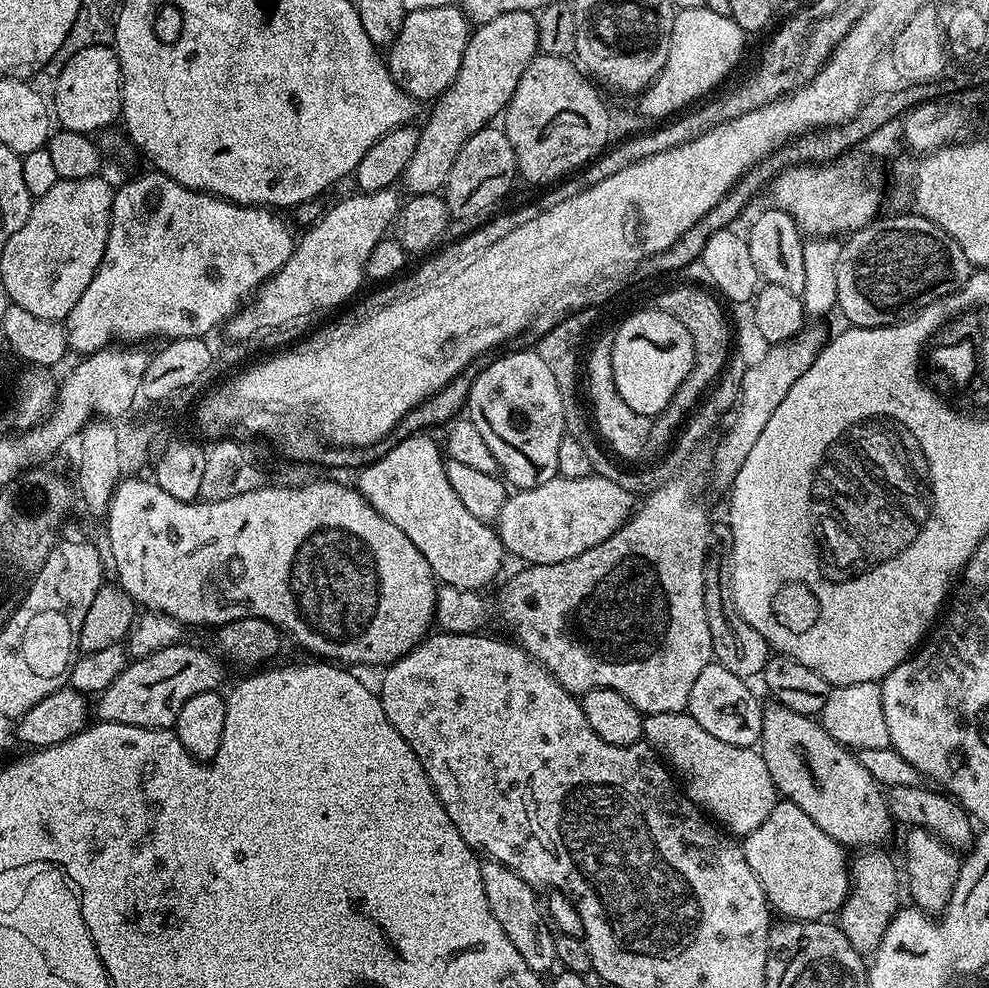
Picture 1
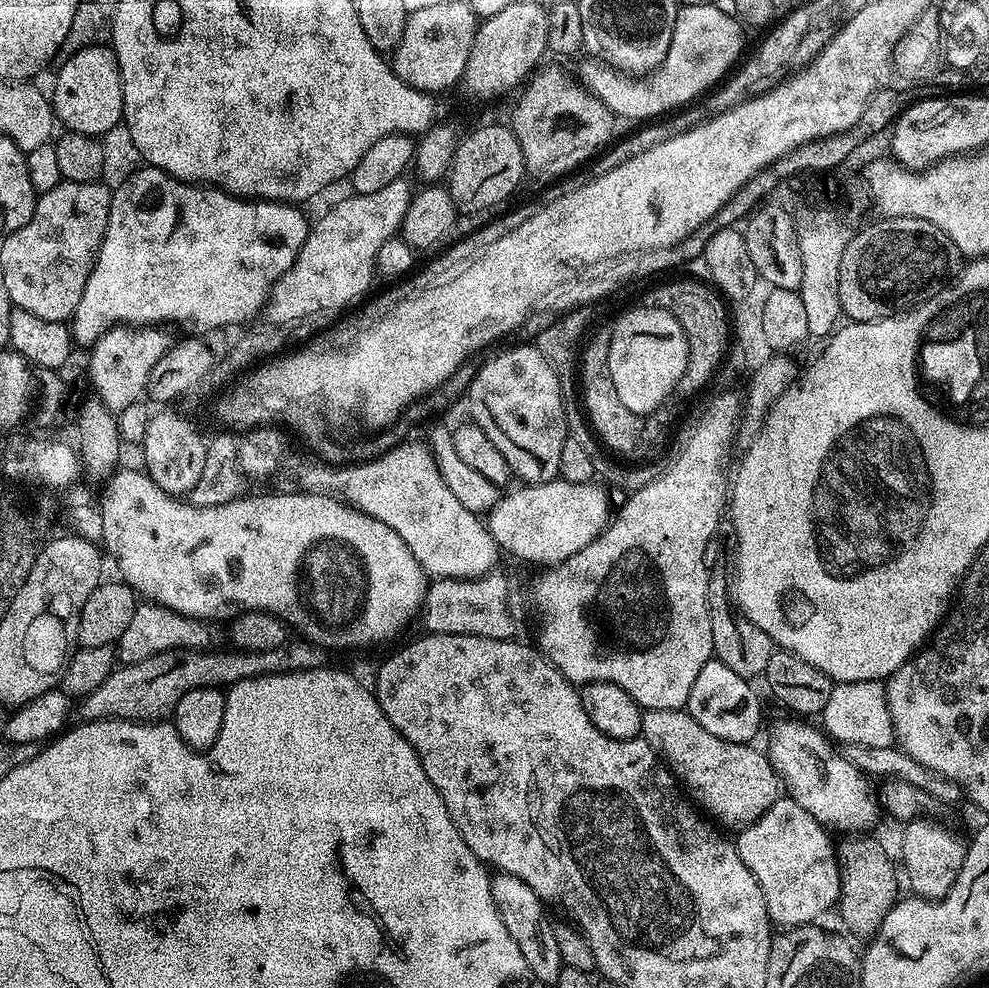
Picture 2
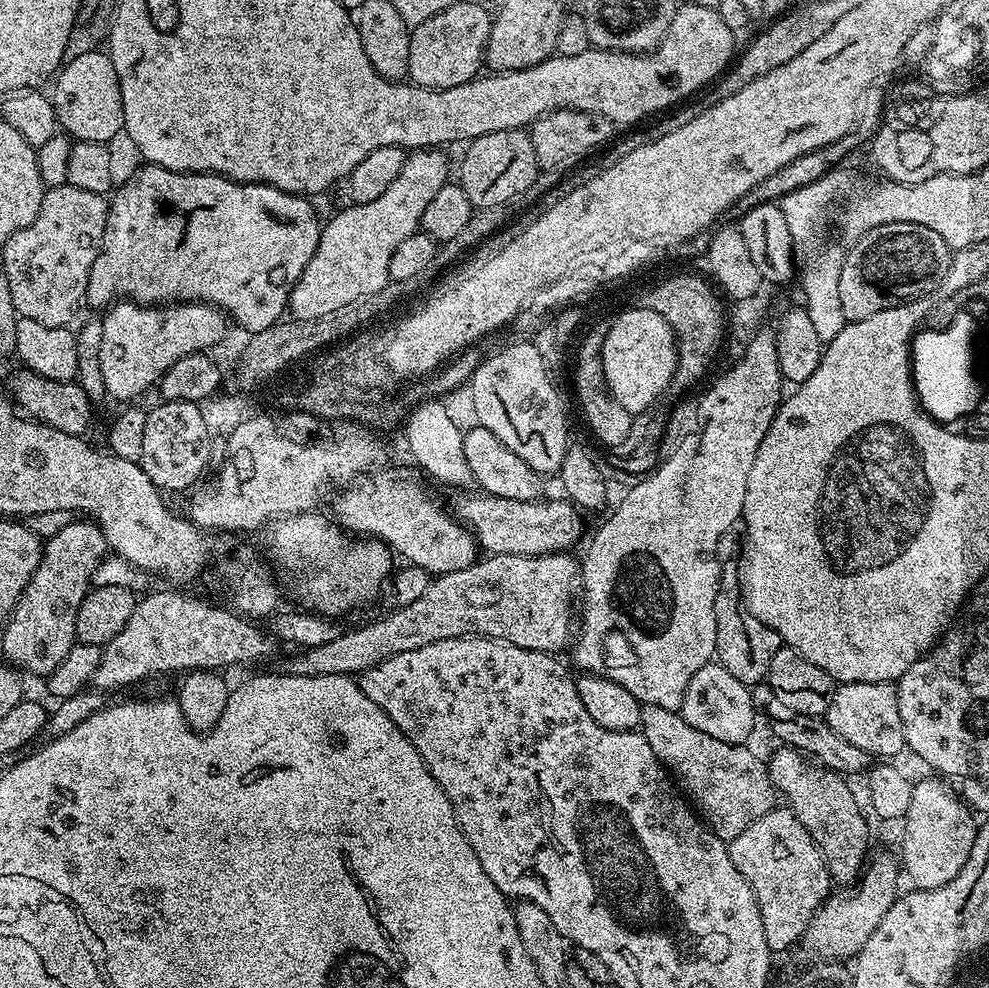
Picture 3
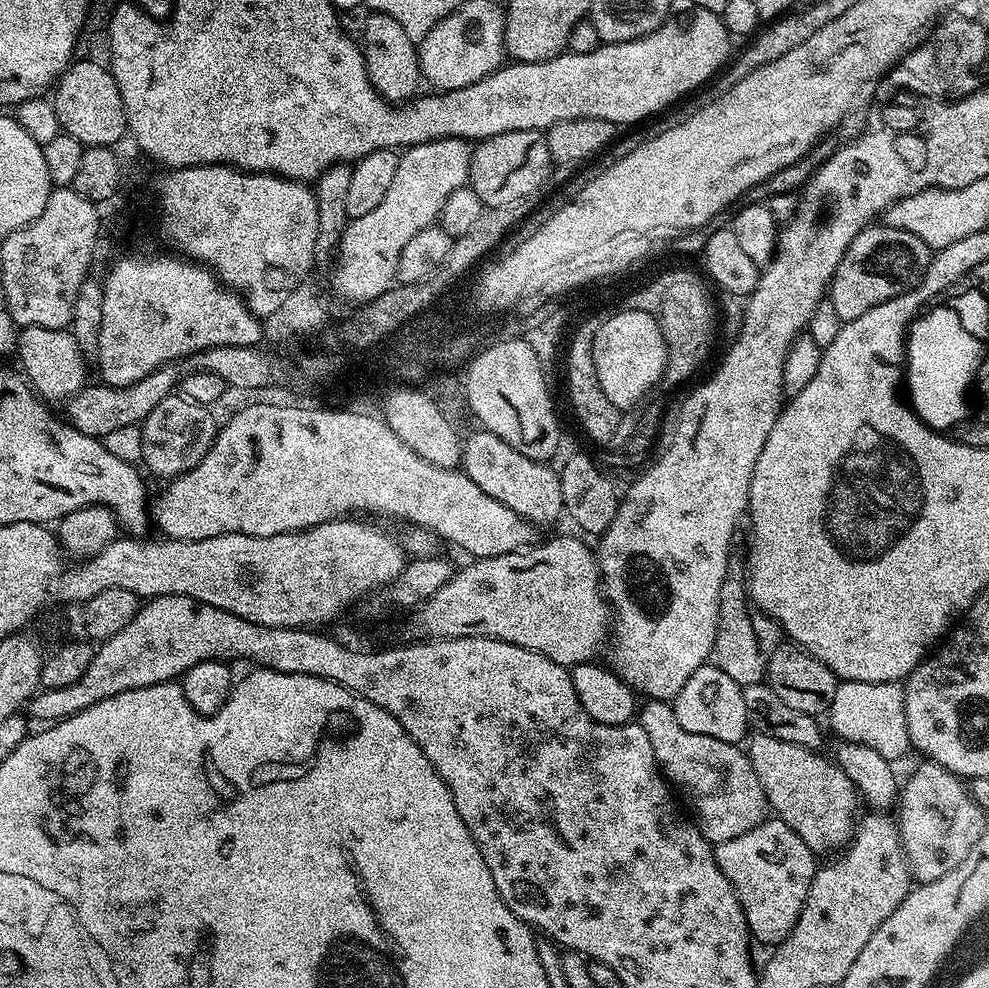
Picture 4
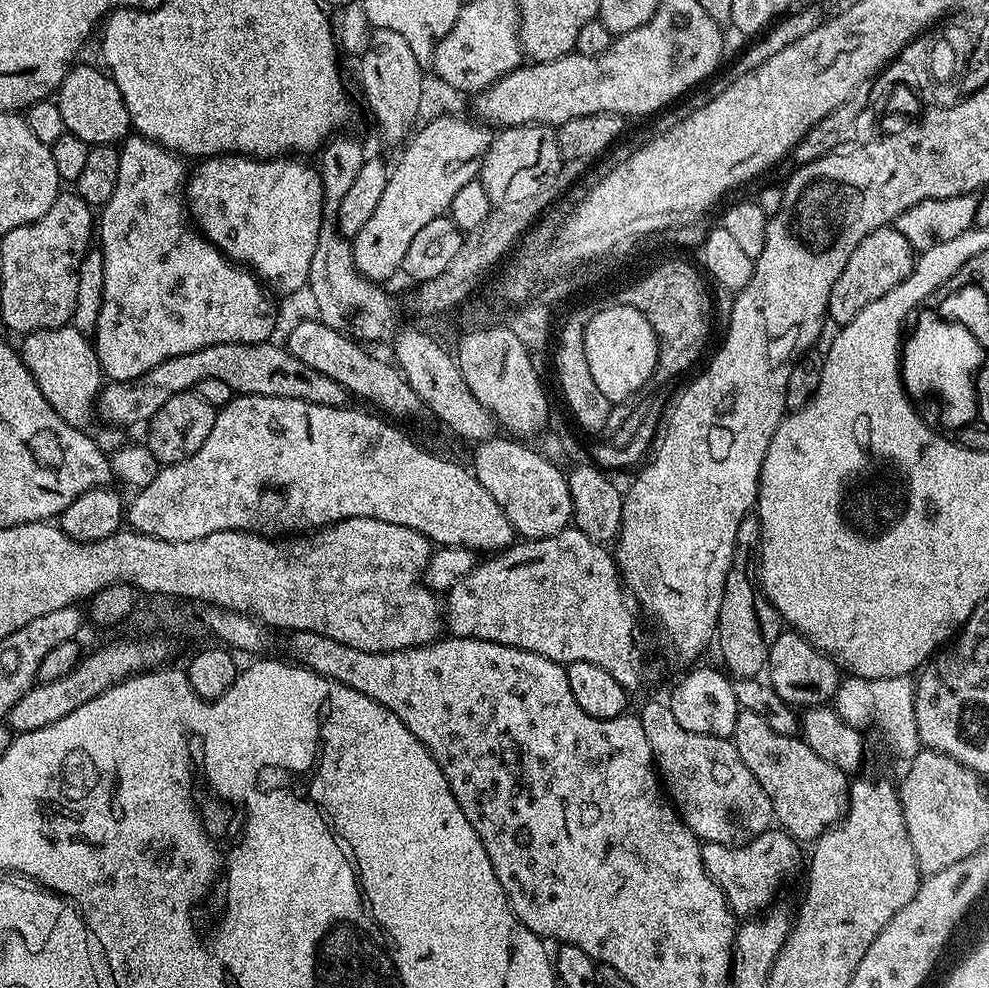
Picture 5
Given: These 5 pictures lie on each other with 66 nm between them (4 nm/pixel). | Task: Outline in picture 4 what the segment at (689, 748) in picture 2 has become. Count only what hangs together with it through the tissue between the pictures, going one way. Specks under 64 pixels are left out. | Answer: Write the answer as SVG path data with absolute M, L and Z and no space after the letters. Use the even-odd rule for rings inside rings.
M645 699L638 708L638 722L650 737L656 764L664 779L679 795L681 792L688 799L691 815L709 842L717 845L738 838L738 834L754 830L754 826L765 820L768 800L747 751L740 744L718 742L718 738L682 730L671 703L666 700Z

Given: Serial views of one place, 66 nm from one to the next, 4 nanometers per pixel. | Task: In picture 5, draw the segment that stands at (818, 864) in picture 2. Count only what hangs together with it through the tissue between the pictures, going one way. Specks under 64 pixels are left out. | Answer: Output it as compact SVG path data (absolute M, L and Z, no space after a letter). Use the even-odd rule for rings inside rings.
M769 830L755 836L748 844L729 846L727 844L701 843L700 853L704 869L720 887L726 902L737 918L751 918L767 909L773 903L780 883L787 876L801 871L801 845L783 830Z

